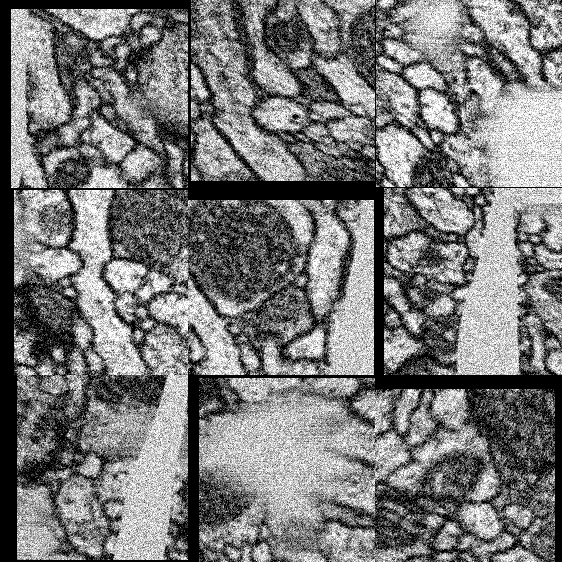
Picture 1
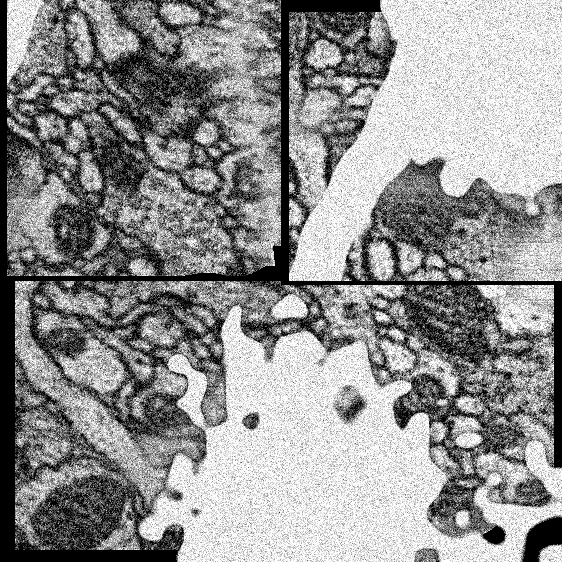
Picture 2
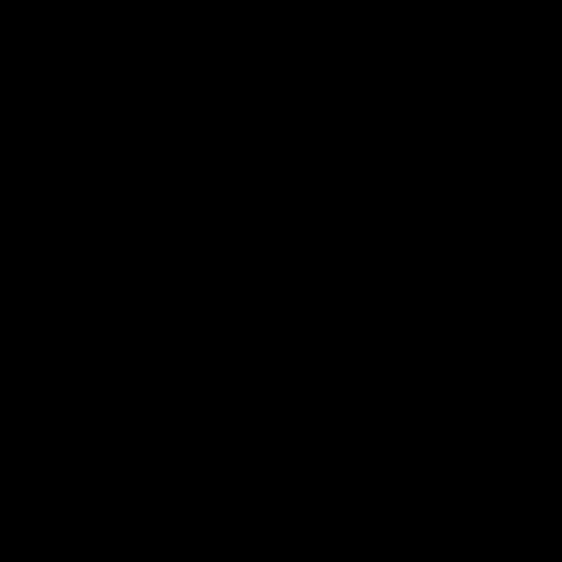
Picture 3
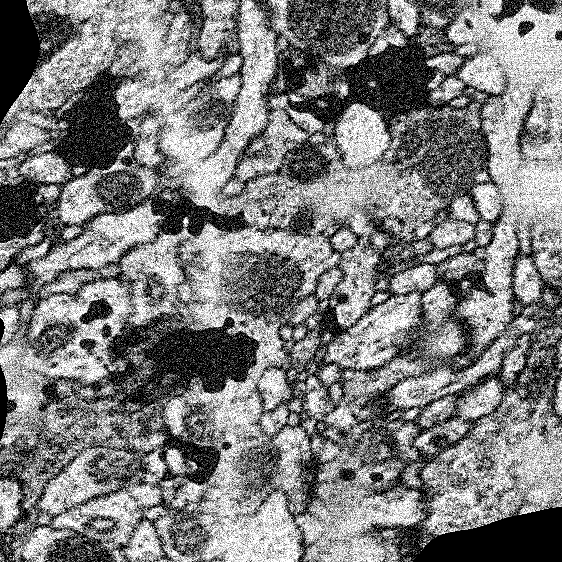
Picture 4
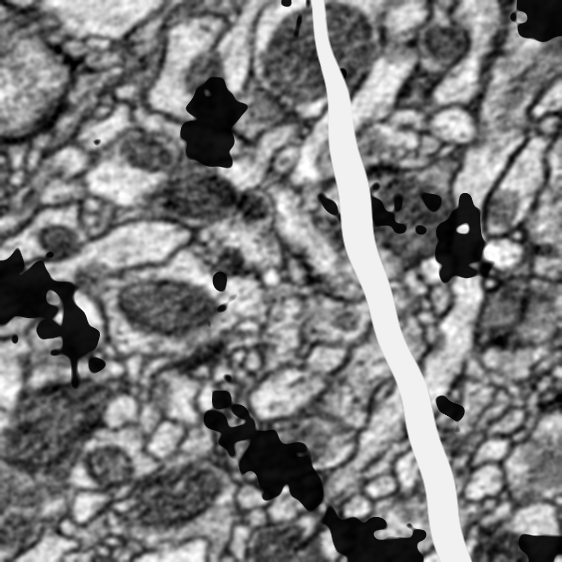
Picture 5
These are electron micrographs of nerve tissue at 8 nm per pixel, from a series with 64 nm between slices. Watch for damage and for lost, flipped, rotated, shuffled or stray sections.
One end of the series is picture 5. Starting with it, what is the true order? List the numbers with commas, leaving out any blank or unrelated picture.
5, 1, 4, 2

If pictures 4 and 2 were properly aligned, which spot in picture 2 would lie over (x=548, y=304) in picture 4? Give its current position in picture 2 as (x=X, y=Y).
(x=73, y=80)

